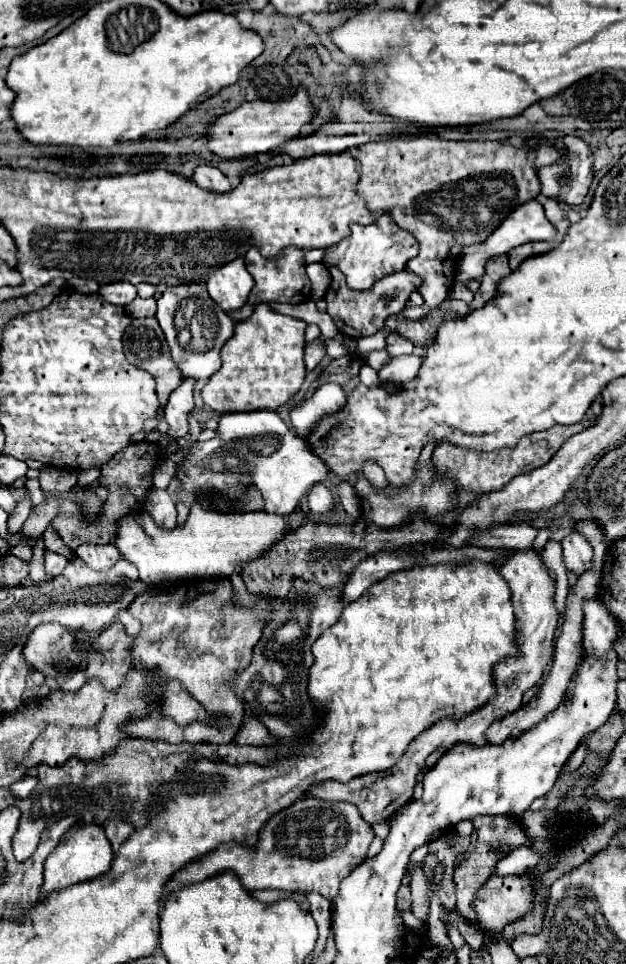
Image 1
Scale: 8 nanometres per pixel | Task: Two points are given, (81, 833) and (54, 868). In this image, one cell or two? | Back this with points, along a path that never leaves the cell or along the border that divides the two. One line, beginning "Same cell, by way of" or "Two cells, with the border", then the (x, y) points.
Same cell, by way of (67, 849)

